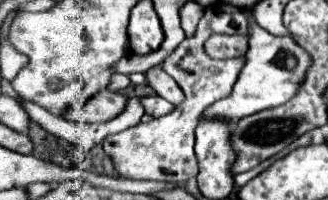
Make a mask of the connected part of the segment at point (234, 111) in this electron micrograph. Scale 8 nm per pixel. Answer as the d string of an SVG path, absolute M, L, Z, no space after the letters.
M250 18L248 34L250 34L250 48L246 52L246 66L240 70L240 78L236 80L232 92L226 98L210 104L200 114L198 118L200 122L202 120L224 120L224 122L234 124L244 116L256 114L266 108L280 106L282 102L290 100L296 94L298 82L302 82L306 74L306 66L310 66L310 56L292 38L274 36L266 32L264 28L260 28L254 18Z

